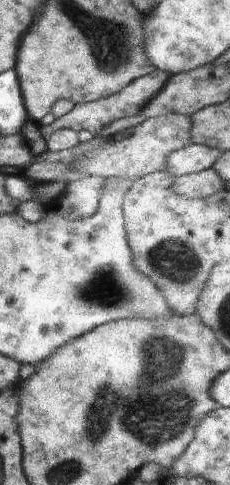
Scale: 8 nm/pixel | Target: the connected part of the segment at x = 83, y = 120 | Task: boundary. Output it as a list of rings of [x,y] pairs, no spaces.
[[[156,70],[155,72],[146,74],[137,80],[133,80],[133,82],[125,86],[119,94],[114,94],[113,96],[109,96],[109,98],[102,98],[95,102],[74,104],[71,112],[61,118],[56,118],[51,124],[39,126],[39,131],[45,140],[51,132],[60,129],[73,129],[77,132],[89,131],[91,135],[96,136],[102,132],[103,128],[114,121],[125,116],[133,116],[134,114],[140,113],[140,110],[145,106],[145,104],[151,102],[151,100],[153,100],[153,98],[163,90],[163,87],[167,84],[167,80],[169,80],[169,74],[167,72]]]

